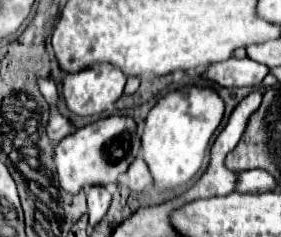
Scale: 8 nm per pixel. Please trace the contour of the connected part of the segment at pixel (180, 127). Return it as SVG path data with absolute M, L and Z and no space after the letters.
M186 85L158 99L158 103L148 113L142 131L144 161L148 163L154 177L154 185L158 189L180 187L196 175L222 117L224 101L212 87Z

